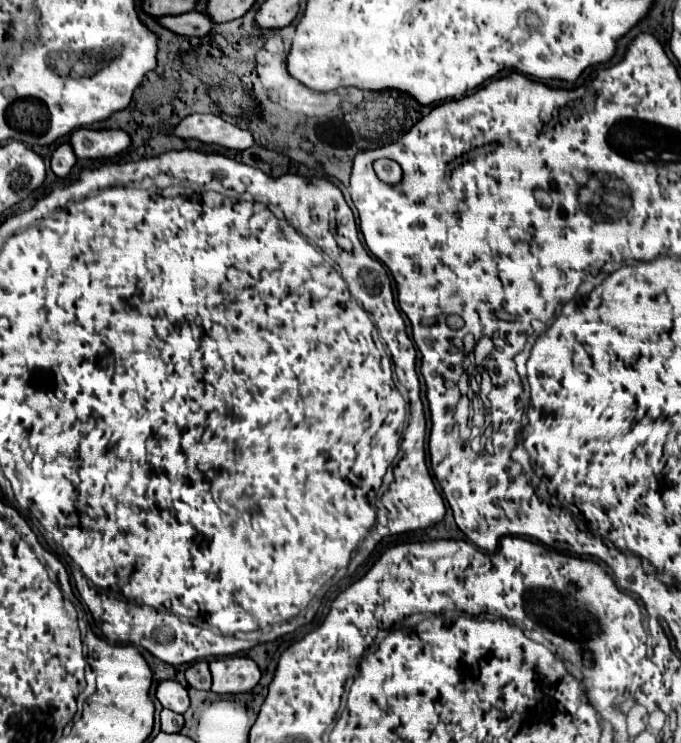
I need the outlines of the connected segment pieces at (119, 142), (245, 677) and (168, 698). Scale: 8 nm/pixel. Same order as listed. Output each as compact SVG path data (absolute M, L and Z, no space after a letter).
M76 129L70 137L72 149L80 159L110 159L132 145L126 131L116 129Z
M224 657L210 661L214 693L246 693L260 681L260 669L250 657Z
M162 681L156 689L156 699L162 703L162 707L176 713L186 713L186 709L190 707L188 691L178 681Z

